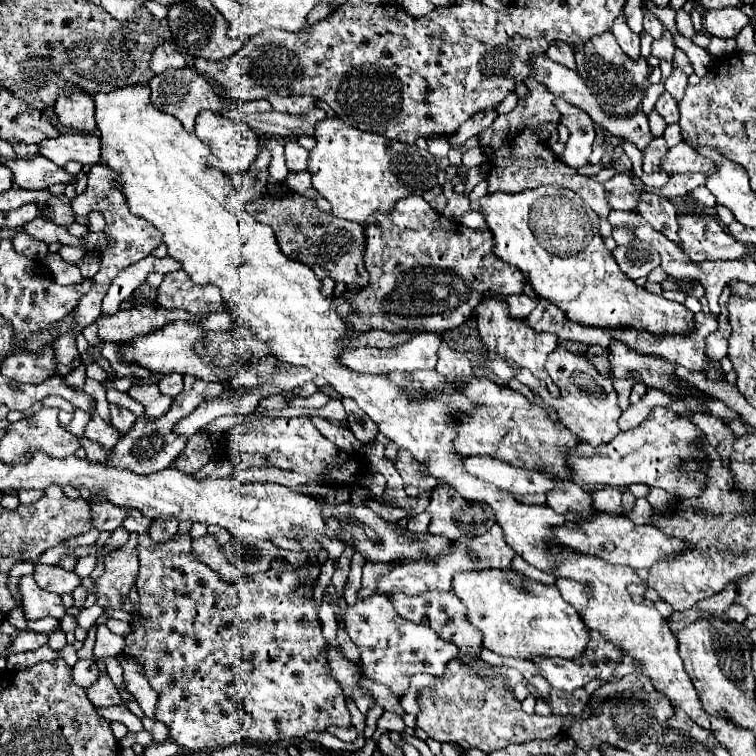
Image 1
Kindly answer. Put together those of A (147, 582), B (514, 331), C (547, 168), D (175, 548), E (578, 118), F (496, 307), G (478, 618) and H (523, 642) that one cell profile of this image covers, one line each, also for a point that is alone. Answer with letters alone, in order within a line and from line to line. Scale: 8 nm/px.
A D
B F
C
E
G H

